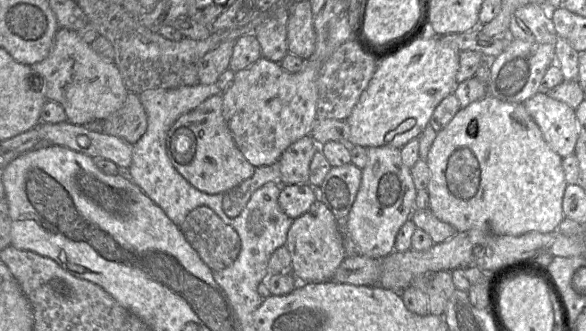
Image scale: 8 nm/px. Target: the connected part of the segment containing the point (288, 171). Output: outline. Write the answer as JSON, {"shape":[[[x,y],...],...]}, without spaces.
{"shape":[[[310,135],[292,143],[279,157],[281,185],[308,183],[310,163],[319,145]]]}

